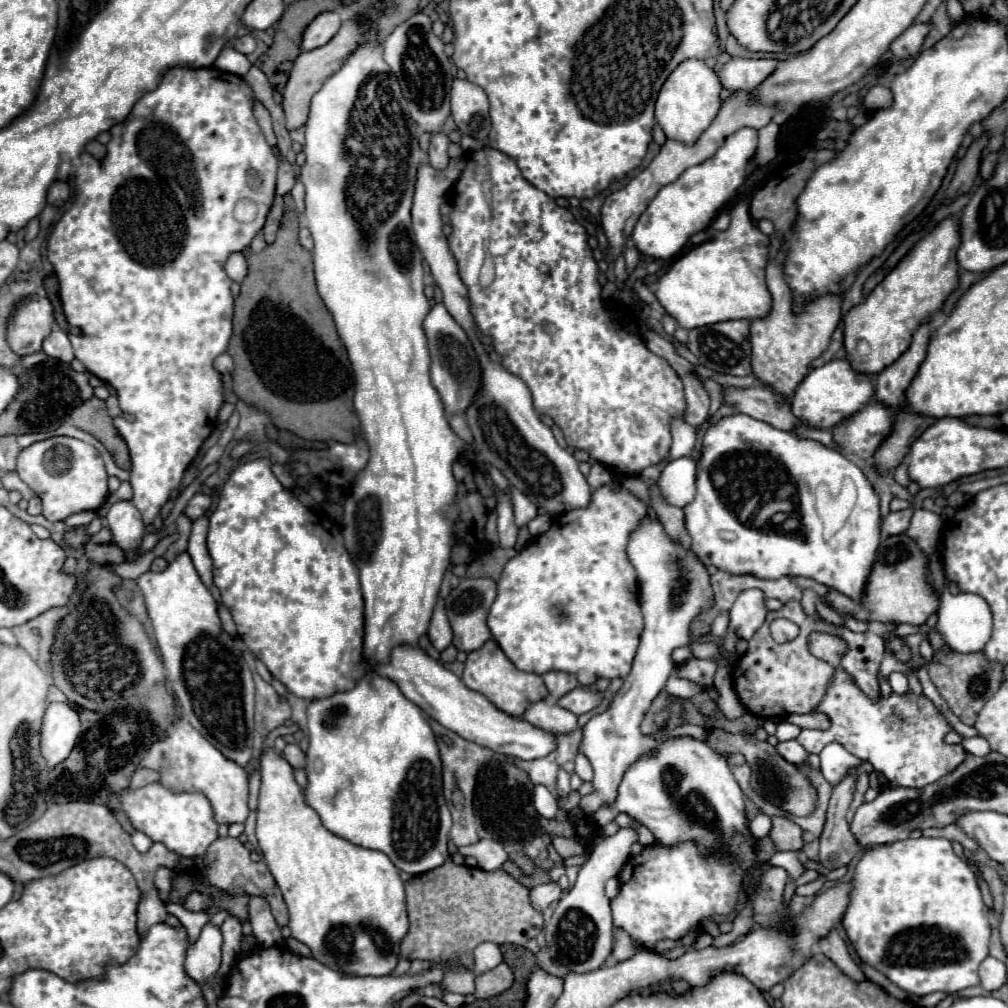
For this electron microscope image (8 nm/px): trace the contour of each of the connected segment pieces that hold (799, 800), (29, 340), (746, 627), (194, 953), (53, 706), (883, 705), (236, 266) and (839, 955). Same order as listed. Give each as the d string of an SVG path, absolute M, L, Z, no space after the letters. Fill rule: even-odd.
M744 735L742 739L744 741L722 741L720 743L720 753L722 751L742 753L746 757L746 763L752 769L752 775L750 775L752 791L758 793L768 803L780 807L782 811L786 811L794 817L812 815L816 805L818 805L818 793L816 793L816 787L812 785L812 781L800 771L800 767L794 765L794 763L788 763L782 755L778 755L776 747L772 747L768 741L758 741L752 735Z
M46 297L28 299L16 307L8 321L8 345L18 355L32 355L42 351L42 341L50 335L54 325L52 305Z
M746 589L738 595L736 603L730 609L730 627L728 627L728 635L724 639L720 639L720 645L724 645L732 657L730 663L736 661L736 639L750 639L756 629L764 623L768 615L766 609L766 597L760 589Z
M206 923L198 941L188 947L186 973L196 983L212 983L222 959L222 931L220 927Z
M50 703L40 729L40 751L48 767L64 761L80 733L78 711L70 703Z
M844 669L836 671L816 711L826 713L832 725L826 731L802 729L798 743L808 753L818 755L824 745L836 741L858 759L872 763L874 769L888 779L888 787L924 787L948 775L966 757L966 751L960 745L944 743L950 727L928 697L892 693L888 699L882 697L878 701L870 701Z
M232 253L226 261L226 275L236 281L236 283L242 283L242 279L246 277L248 273L248 267L246 267L246 257L242 253Z
M830 929L830 933L826 937L822 937L816 943L816 949L820 953L824 953L826 957L830 957L846 975L850 975L854 981L862 981L864 973L860 971L860 967L856 965L856 961L852 959L846 941L842 939L842 935L836 929Z

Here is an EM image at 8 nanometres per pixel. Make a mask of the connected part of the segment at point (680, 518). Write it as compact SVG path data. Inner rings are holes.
M652 487L652 509L654 513L660 517L662 525L666 527L666 533L674 539L674 541L680 541L686 549L690 549L690 535L686 531L686 525L684 525L684 511L680 507L674 507L674 505L668 505L664 503L658 495L656 495L656 487Z

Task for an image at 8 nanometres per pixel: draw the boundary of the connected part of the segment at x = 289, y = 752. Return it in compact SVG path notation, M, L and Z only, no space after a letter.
M288 743L288 745L284 747L284 757L286 757L286 761L288 761L292 767L304 767L304 753L300 751L298 745Z

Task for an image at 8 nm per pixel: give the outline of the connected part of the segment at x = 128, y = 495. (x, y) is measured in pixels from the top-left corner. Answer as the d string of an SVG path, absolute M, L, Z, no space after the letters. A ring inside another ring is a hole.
M128 481L122 482L117 491L111 493L104 505L98 510L101 517L105 517L108 509L112 504L122 500L131 500L133 497L133 490Z

